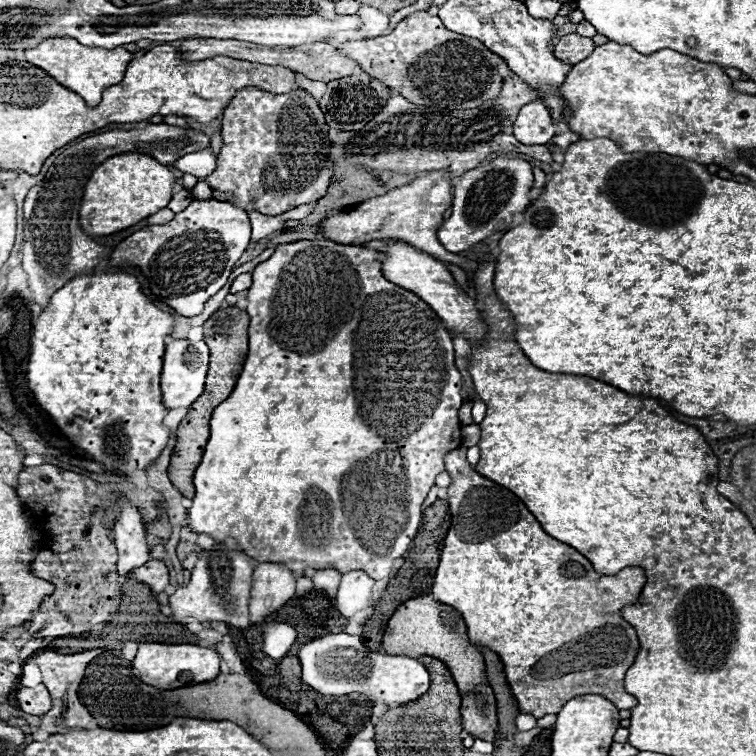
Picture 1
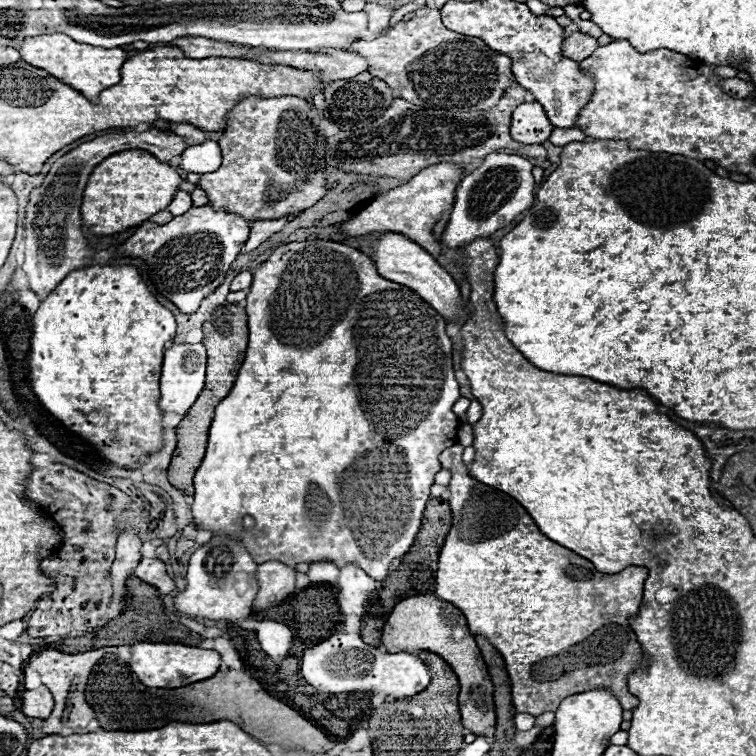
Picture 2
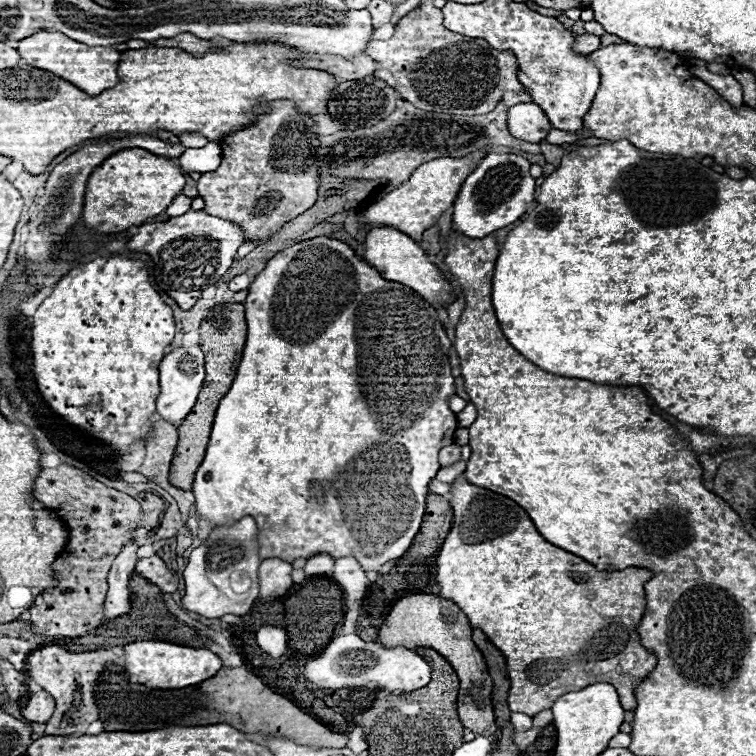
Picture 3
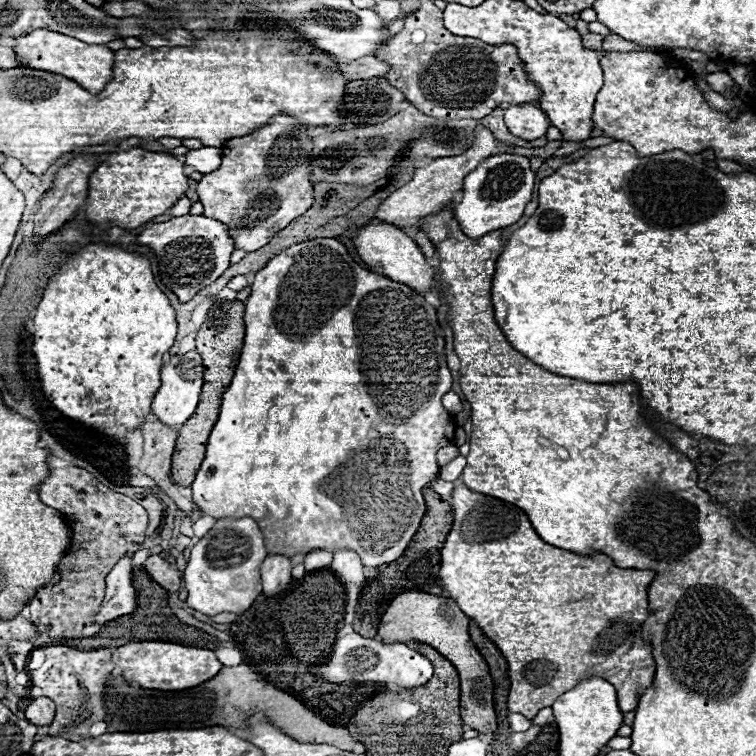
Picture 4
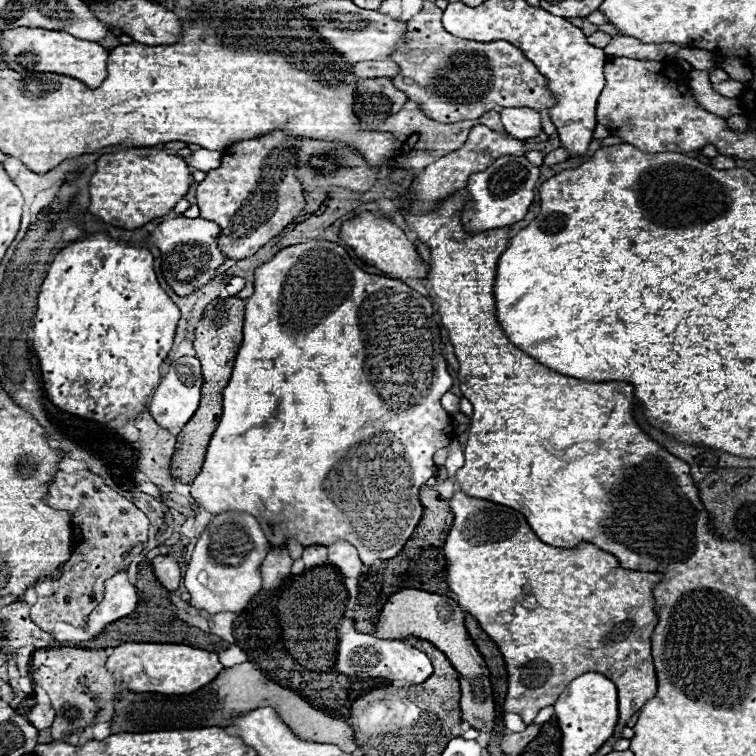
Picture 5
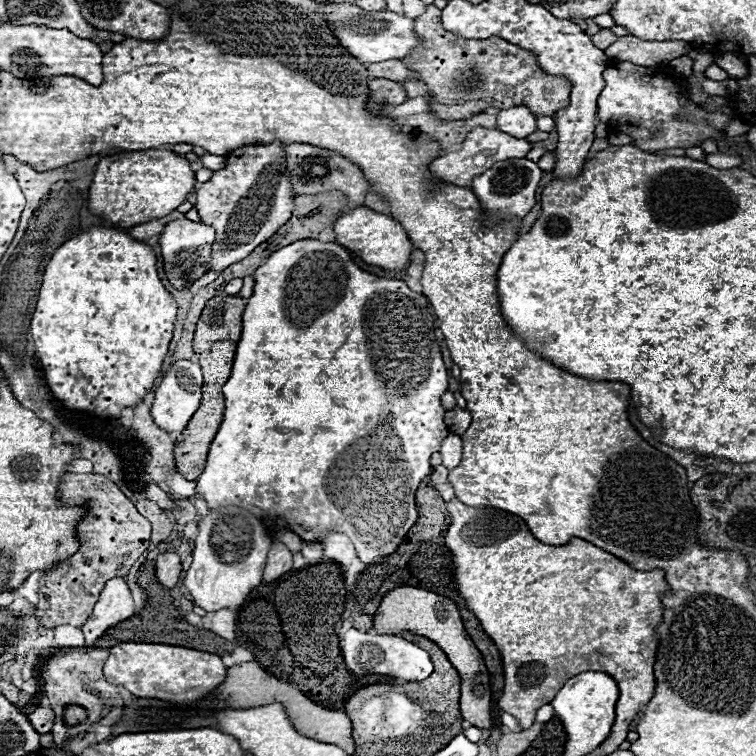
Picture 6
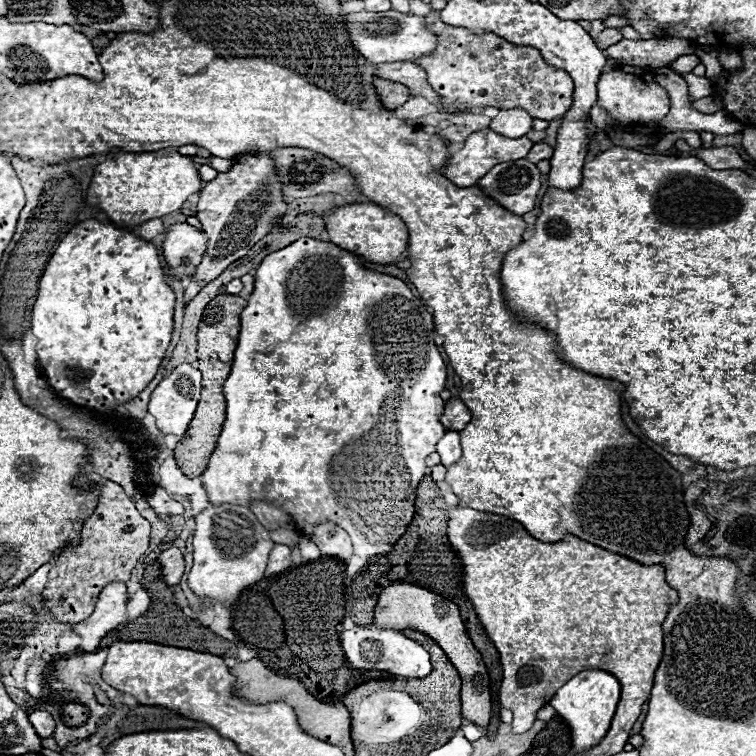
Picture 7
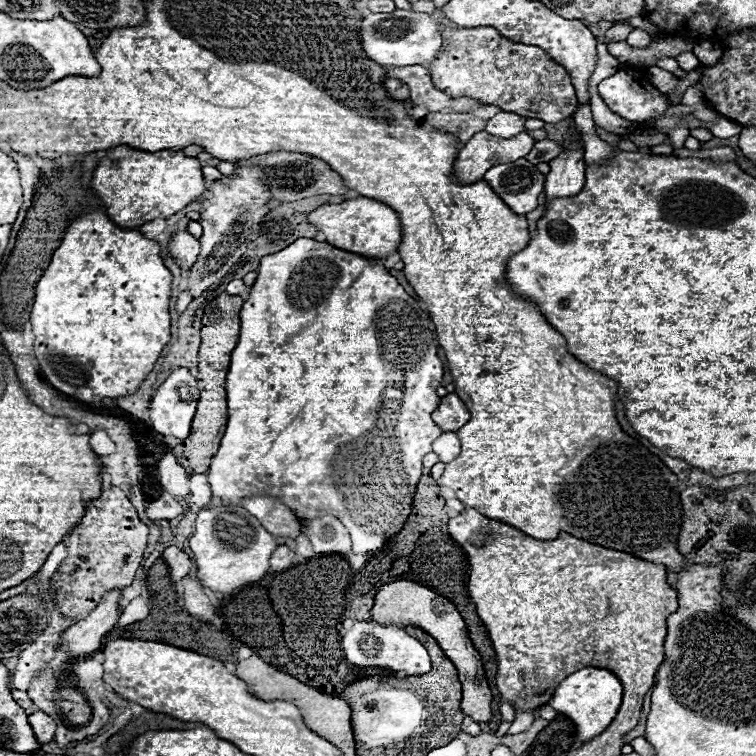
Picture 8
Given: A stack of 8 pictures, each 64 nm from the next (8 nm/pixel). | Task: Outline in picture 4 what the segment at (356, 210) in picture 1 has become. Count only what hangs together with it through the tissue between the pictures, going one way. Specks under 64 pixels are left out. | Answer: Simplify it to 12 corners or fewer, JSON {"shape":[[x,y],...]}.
{"shape":[[484,126],[464,154],[416,168],[374,212],[418,230],[450,206],[466,174],[492,154],[512,152]]}

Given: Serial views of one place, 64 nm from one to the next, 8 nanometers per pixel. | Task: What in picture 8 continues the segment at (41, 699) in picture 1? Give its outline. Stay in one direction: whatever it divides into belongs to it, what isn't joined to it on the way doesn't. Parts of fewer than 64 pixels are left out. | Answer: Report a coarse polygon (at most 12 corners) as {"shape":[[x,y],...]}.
{"shape":[[34,712],[28,722],[40,744],[54,738],[56,722],[44,712]]}

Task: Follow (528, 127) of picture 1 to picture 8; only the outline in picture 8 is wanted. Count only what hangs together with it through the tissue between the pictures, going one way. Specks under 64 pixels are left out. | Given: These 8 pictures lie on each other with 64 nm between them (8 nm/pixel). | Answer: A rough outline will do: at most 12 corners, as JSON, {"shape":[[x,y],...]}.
{"shape":[[498,112],[488,120],[486,132],[514,138],[526,132],[528,118],[514,112]]}

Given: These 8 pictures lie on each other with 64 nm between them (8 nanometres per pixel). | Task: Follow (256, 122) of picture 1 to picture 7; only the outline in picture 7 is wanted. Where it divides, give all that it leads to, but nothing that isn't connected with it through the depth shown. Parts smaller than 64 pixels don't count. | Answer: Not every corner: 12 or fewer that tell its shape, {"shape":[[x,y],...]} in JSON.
{"shape":[[272,152],[238,154],[200,190],[212,282],[288,210]]}

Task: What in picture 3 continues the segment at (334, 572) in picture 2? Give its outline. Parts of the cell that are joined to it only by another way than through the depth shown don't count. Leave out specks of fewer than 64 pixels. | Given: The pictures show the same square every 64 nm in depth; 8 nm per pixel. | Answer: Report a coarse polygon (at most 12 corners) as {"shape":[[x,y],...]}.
{"shape":[[318,554],[306,560],[306,576],[334,574],[334,558]]}

